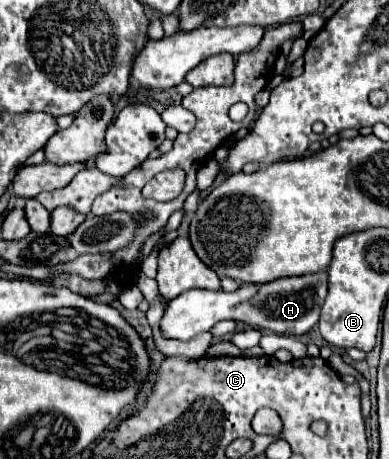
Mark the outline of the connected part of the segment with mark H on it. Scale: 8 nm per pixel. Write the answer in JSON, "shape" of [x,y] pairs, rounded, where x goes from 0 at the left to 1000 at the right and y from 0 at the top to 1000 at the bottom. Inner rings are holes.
{"shape":[[[841,593],[712,606],[686,619],[620,619],[604,636],[578,632],[481,632],[445,649],[424,671],[414,719],[424,736],[491,741],[496,732],[542,719],[568,697],[604,697],[640,710],[666,710],[707,728],[784,728],[815,702],[841,645]]]}

